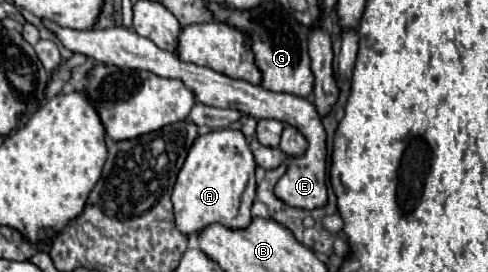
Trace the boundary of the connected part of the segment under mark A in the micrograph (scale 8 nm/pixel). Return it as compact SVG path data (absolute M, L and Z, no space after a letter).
M220 129L200 135L178 173L172 205L176 229L182 235L198 235L204 227L220 223L228 229L246 229L252 223L252 203L256 193L256 161L242 131Z

